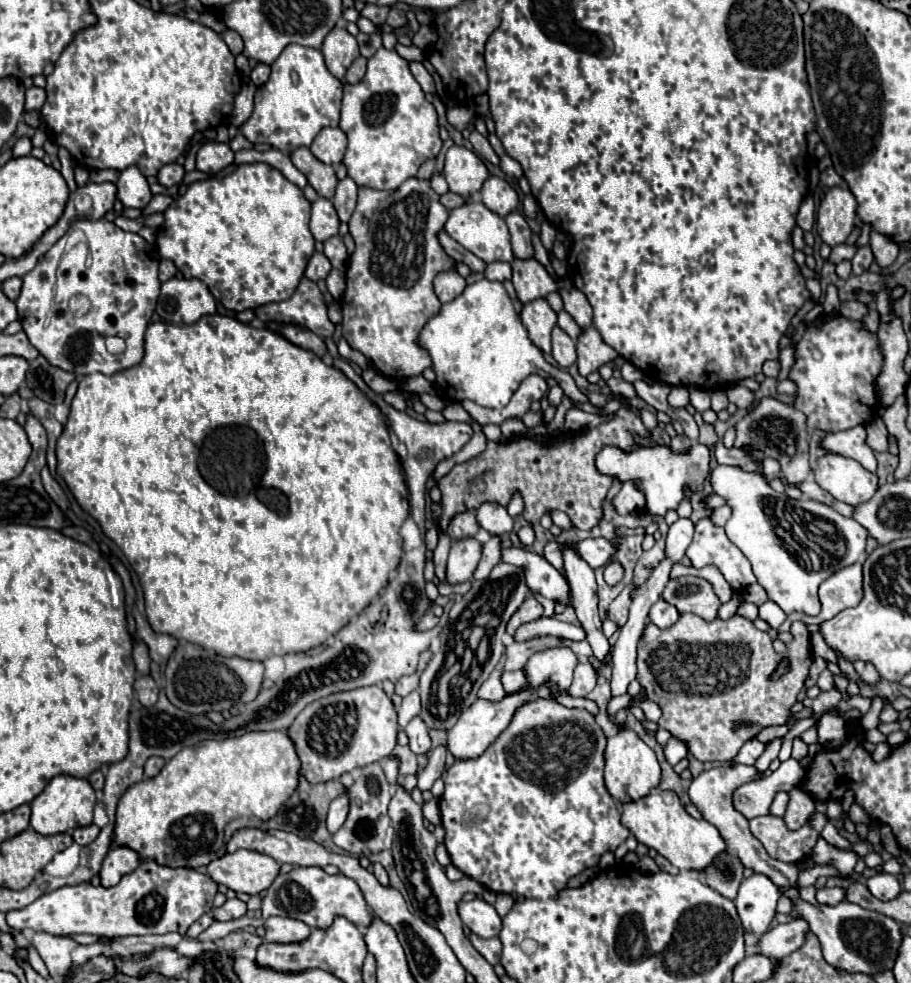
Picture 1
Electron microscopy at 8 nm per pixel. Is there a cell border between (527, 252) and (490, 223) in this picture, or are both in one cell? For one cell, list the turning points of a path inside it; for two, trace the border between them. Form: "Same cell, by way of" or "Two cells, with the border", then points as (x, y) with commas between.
Two cells, with the border (504, 217), (510, 232), (510, 243), (513, 251), (513, 256), (515, 256), (515, 258)

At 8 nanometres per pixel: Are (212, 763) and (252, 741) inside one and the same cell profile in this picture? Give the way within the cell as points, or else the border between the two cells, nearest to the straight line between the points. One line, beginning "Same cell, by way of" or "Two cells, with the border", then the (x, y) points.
Same cell, by way of (229, 751)

